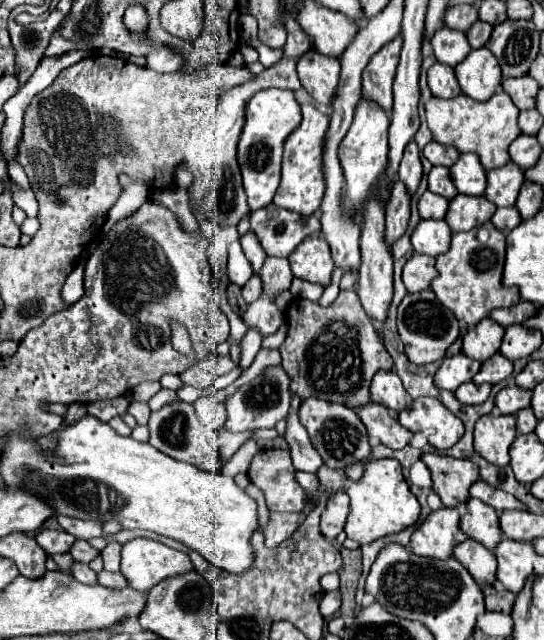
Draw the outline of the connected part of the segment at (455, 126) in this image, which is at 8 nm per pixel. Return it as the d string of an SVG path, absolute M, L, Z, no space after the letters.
M503 90L495 92L487 102L477 102L465 94L459 94L449 100L433 96L431 100L425 102L425 114L429 130L433 132L433 138L439 144L455 146L459 152L475 152L485 170L507 164L509 162L507 148L521 134L517 126L519 110Z

